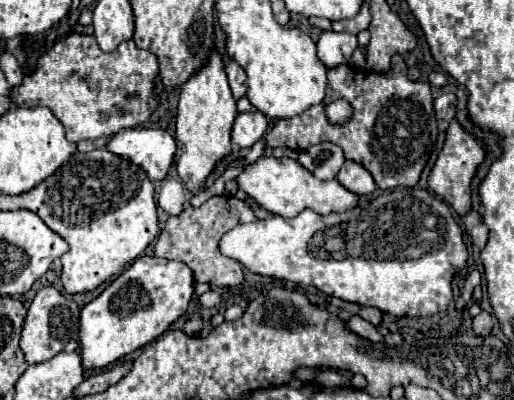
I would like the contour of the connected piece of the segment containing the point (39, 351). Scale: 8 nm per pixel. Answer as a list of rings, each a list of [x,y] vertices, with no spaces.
[[[42,287],[28,307],[28,315],[22,329],[20,349],[26,355],[26,363],[34,365],[58,355],[66,347],[66,341],[74,335],[74,331],[78,331],[78,327],[80,327],[80,307],[70,297],[62,295],[56,287]]]

